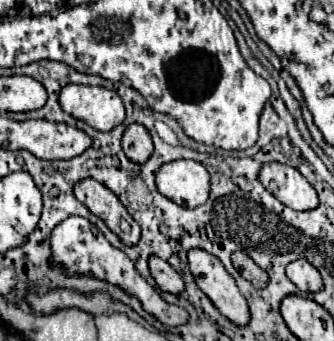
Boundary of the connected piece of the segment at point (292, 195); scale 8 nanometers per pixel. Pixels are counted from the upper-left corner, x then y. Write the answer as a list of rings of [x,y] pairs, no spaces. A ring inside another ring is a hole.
[[[280,162],[264,164],[258,172],[258,180],[282,204],[294,210],[310,210],[310,208],[316,208],[318,204],[316,190],[296,168],[288,164],[280,164]]]

